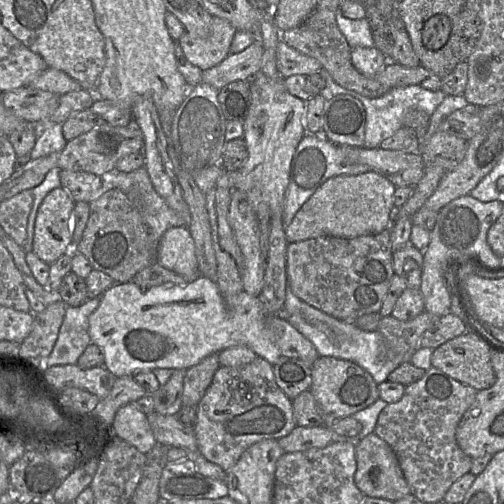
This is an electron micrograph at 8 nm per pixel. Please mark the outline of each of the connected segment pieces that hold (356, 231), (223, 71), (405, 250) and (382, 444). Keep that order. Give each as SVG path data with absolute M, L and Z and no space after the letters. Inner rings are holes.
M374 170L357 175L337 175L327 179L302 205L285 228L285 237L297 242L322 236L355 238L378 234L389 228L396 186Z
M256 39L246 49L237 54L229 54L221 63L202 71L202 82L216 89L234 81L250 81L260 69L264 46L261 40Z
M411 243L393 251L393 269L395 274L406 280L408 287L420 289L423 270L423 251Z
M375 433L355 440L356 472L354 481L365 496L399 500L410 494L409 486L391 447Z

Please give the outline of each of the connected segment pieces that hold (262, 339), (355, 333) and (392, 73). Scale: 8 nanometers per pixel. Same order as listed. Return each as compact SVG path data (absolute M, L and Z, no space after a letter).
M197 276L194 280L187 282L185 284L175 284L166 283L163 285L153 286L148 289L142 289L134 281L129 281L125 283L115 283L111 288L106 290L100 300L99 306L89 317L89 335L91 338L91 343L99 346L104 354L104 367L108 369L116 377L122 376L132 376L136 372L140 371L152 371L155 368L168 368L168 369L188 369L199 362L201 362L205 357L219 353L227 348L236 345L246 345L251 348L258 356L266 359L272 365L275 365L278 360L282 357L282 353L271 338L271 334L266 328L266 318L267 312L264 308L263 302L259 296L253 296L247 293L245 290L241 291L234 298L234 306L228 307L219 290L218 284L215 280L207 278L205 276Z
M287 286L282 315L313 343L320 357L330 356L352 361L369 372L377 385L387 381L388 375L399 366L387 358L384 337L377 330L382 318L379 313L363 315L355 322L342 321L304 302Z
M317 6L301 25L281 32L280 35L292 48L317 59L337 84L365 97L377 98L392 88L407 85L419 85L431 91L441 90L442 87L441 78L422 66L405 67L395 62L388 62L380 72L373 76L365 76L360 73L352 64L352 48L337 25L336 11L327 8Z

